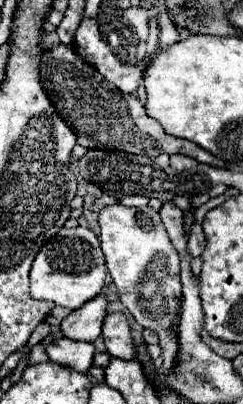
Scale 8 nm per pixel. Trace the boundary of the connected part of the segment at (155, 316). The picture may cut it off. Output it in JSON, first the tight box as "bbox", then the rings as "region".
{"bbox":[99,203,181,365],"region":[[[121,203],[115,205],[107,205],[99,211],[99,241],[101,241],[101,249],[105,255],[105,263],[109,269],[109,275],[113,277],[117,291],[121,295],[123,305],[129,309],[129,313],[133,315],[133,319],[147,327],[153,329],[159,335],[159,345],[163,349],[163,361],[161,365],[173,365],[173,355],[177,353],[177,335],[171,333],[171,319],[173,313],[179,307],[179,299],[181,299],[181,281],[179,281],[179,253],[173,249],[169,235],[165,233],[165,227],[159,219],[159,213],[153,211],[149,205],[145,207],[125,207]]]}

